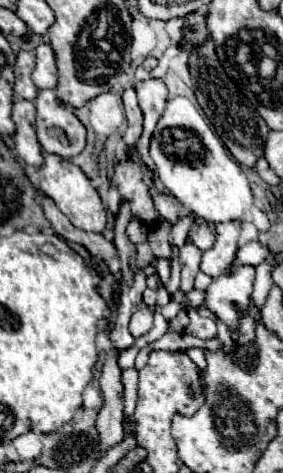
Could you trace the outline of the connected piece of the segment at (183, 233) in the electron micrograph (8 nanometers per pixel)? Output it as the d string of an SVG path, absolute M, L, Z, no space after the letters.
M188 214L188 216L182 216L174 226L172 226L172 232L170 232L170 244L176 244L178 248L184 244L186 236L188 236L188 230L194 222L194 216Z

